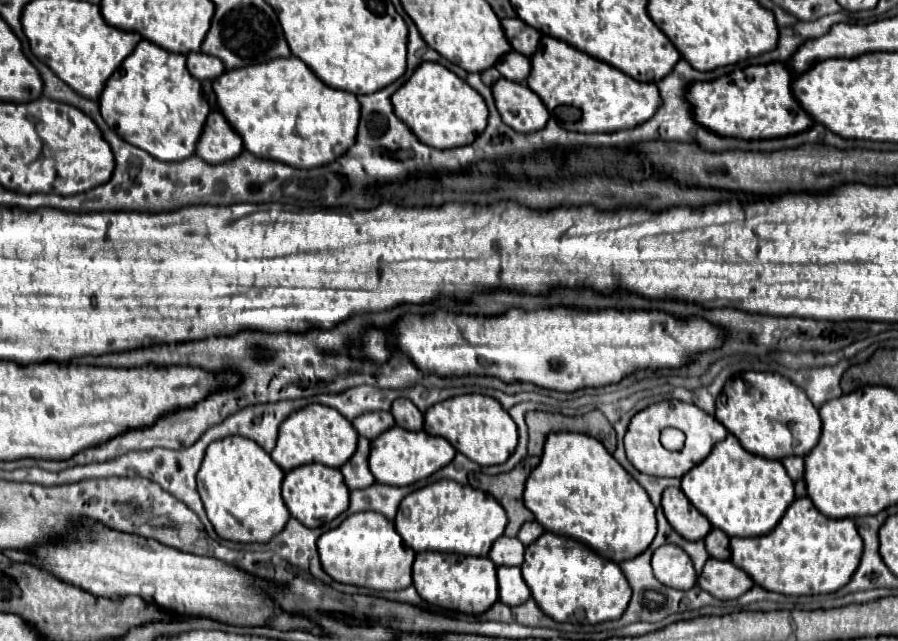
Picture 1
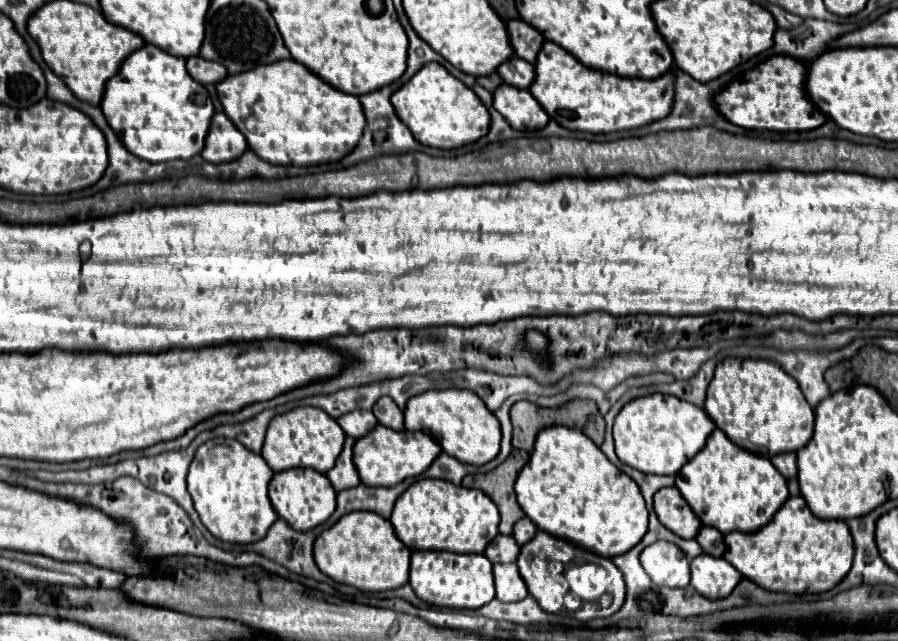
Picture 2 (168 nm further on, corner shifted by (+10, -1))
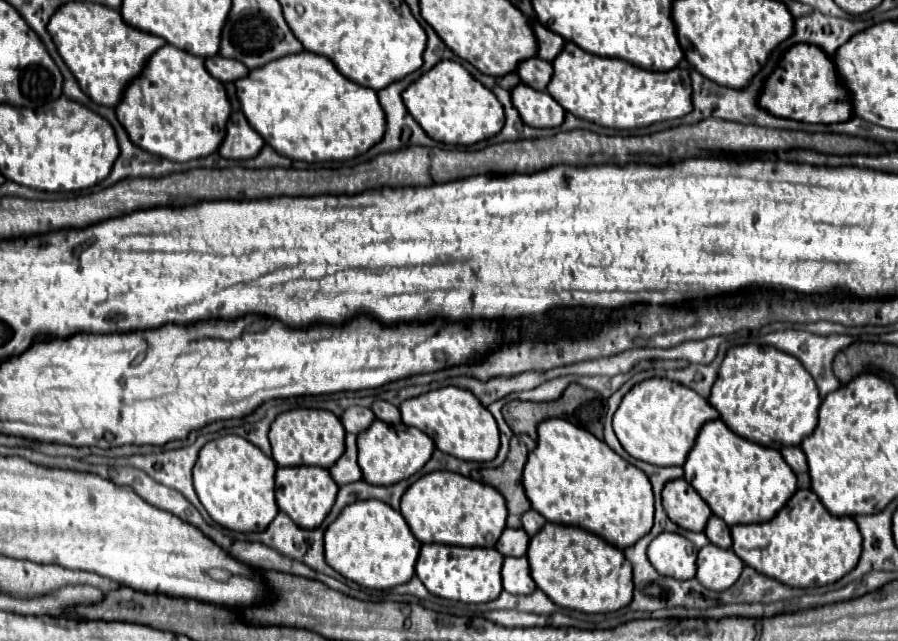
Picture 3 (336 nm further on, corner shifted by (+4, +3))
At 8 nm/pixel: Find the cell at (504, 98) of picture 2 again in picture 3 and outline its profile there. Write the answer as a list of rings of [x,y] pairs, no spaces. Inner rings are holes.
[[[518,83],[512,91],[512,105],[530,127],[558,127],[564,121],[564,109],[546,93]]]

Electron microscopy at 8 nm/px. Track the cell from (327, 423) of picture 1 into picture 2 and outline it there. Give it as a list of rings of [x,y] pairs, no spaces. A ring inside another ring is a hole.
[[[296,407],[270,421],[260,455],[272,467],[272,471],[312,467],[320,473],[326,473],[336,463],[342,445],[344,445],[344,431],[326,411],[318,407]]]

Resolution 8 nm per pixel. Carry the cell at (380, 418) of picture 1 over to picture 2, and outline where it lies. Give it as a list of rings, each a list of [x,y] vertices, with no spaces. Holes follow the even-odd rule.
[[[354,409],[338,419],[338,425],[342,427],[342,431],[348,433],[350,437],[356,437],[356,439],[364,437],[364,433],[370,433],[370,429],[374,429],[376,423],[378,421],[376,421],[374,413],[364,411],[364,409]]]

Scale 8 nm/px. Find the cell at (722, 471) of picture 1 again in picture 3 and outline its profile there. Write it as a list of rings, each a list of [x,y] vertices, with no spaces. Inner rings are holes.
[[[720,419],[706,423],[696,439],[684,463],[684,479],[690,479],[690,485],[726,525],[770,521],[794,495],[796,475],[782,461],[780,451],[738,437]]]

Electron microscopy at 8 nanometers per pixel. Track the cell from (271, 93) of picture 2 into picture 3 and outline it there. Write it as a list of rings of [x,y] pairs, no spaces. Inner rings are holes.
[[[294,53],[238,79],[236,95],[244,117],[262,139],[288,159],[344,161],[366,153],[384,135],[384,113],[376,91],[348,81],[326,57]]]

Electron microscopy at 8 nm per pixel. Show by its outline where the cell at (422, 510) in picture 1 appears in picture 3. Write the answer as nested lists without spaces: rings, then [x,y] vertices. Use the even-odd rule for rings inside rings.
[[[434,471],[412,483],[402,495],[400,513],[420,543],[460,547],[494,547],[508,515],[506,501],[494,487],[450,471]]]

